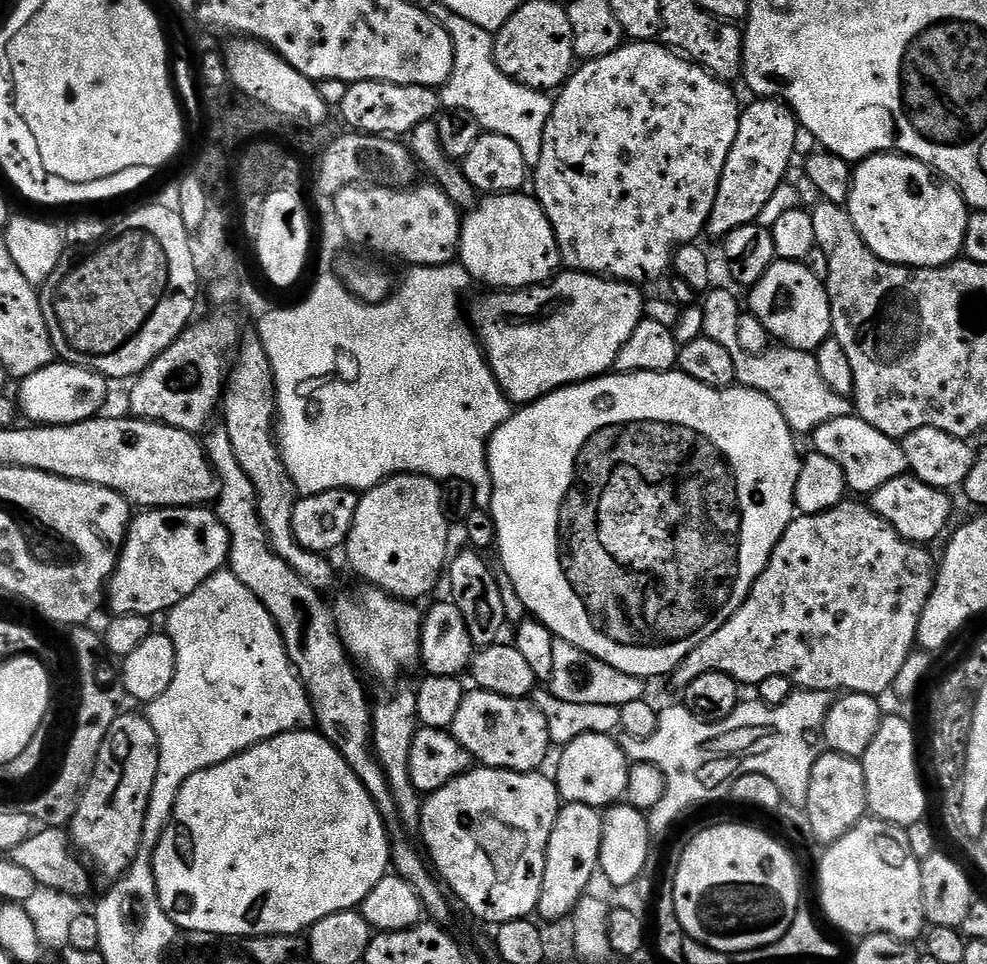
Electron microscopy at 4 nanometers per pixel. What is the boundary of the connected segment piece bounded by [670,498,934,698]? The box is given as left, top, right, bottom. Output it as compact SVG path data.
M846 498L838 506L826 510L822 514L810 514L809 516L797 515L790 522L790 526L782 534L778 546L772 551L770 562L766 570L754 582L754 586L748 591L748 596L740 604L740 607L732 613L732 617L726 621L706 642L696 644L686 658L670 674L670 681L676 687L676 690L682 690L694 682L694 678L702 678L702 674L711 672L721 672L730 678L734 678L736 683L741 686L755 686L761 684L766 678L775 676L789 677L797 689L806 692L831 692L833 694L847 694L857 692L867 696L883 697L883 692L887 693L892 687L902 664L906 662L907 656L910 655L917 647L916 631L918 630L919 619L922 617L923 607L926 606L927 599L930 598L933 579L934 579L934 560L928 557L929 549L927 547L911 544L910 541L904 540L867 503L859 504L856 498Z

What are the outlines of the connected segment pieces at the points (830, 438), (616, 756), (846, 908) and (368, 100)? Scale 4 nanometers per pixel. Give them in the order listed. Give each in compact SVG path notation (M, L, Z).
M855 414L846 418L834 418L830 422L822 422L822 426L818 426L810 433L810 440L815 452L838 462L853 493L874 493L878 490L878 486L886 486L886 482L905 475L909 471L903 443L882 434L882 430L874 430L870 422L866 422Z
M596 733L580 735L564 746L556 778L560 797L565 803L609 807L625 795L629 765L628 757L611 735Z
M865 818L838 842L827 845L823 852L820 904L842 931L855 938L881 932L909 942L915 941L915 936L919 937L925 931L922 870L920 861L910 850L905 829L885 820Z
M358 82L348 85L346 98L338 107L338 116L353 132L365 132L367 136L404 138L419 123L436 120L441 108L440 93L434 88L413 84Z

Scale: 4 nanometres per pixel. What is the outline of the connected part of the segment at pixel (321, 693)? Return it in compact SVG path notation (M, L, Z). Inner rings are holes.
M212 426L207 429L202 443L218 481L214 511L222 526L226 526L227 567L238 578L238 582L242 582L242 586L246 586L246 590L250 590L250 594L254 594L254 598L258 598L258 602L266 606L270 618L274 618L288 661L303 682L308 695L316 719L315 731L325 736L330 746L334 746L334 750L338 750L338 754L346 758L346 766L354 770L358 782L366 786L366 794L370 794L370 798L376 803L376 809L380 811L380 817L384 819L384 827L390 837L391 871L406 878L406 882L414 886L418 898L424 903L429 921L441 926L447 925L447 920L452 916L452 908L448 905L449 897L421 851L418 848L416 850L408 841L409 833L400 820L390 782L378 762L376 751L372 749L372 711L364 688L360 685L361 673L340 641L329 601L327 604L320 597L323 596L321 589L310 587L270 546L268 535L258 518L254 488L250 486L250 478L246 478L246 470L238 466L234 446L230 446L230 434L226 434L222 426Z

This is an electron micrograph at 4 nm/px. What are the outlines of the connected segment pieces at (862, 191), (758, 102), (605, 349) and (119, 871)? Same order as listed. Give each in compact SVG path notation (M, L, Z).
M877 154L868 156L865 160L859 161L855 165L852 173L852 189L848 195L848 203L846 205L850 218L854 222L854 226L858 230L858 234L862 238L862 242L866 242L866 246L870 246L870 250L878 258L882 258L891 264L904 264L907 268L941 268L944 264L951 264L963 253L964 239L966 238L966 226L970 209L968 203L964 201L964 195L956 188L954 184L949 184L943 179L937 178L932 169L920 160L916 160L913 156L902 156L899 154Z
M756 98L751 102L749 108L747 105L741 111L738 138L734 138L734 146L730 146L722 182L718 182L718 198L714 198L714 210L710 210L706 229L709 237L723 238L738 230L738 226L757 223L762 210L766 210L766 202L774 198L774 190L785 183L794 164L796 116L780 100Z
M564 270L553 276L546 284L536 284L532 288L515 290L492 290L487 294L489 296L482 297L473 306L472 316L470 312L470 323L477 340L480 341L481 348L484 349L484 356L488 360L498 386L504 392L506 399L516 406L533 404L535 400L541 400L544 396L549 396L551 392L557 392L559 388L567 388L569 384L583 384L586 380L594 380L597 376L611 373L616 367L618 350L622 350L622 345L629 340L630 334L634 334L641 320L645 319L643 312L645 293L637 285L628 284L625 280L609 280L603 276L591 276L588 272Z
M136 710L121 711L106 738L102 738L102 750L98 750L93 777L81 794L77 812L70 823L70 839L77 853L87 861L93 873L96 871L98 875L105 876L108 882L125 876L138 854L150 790L154 790L154 778L158 778L158 734L154 734L154 726L150 726L147 715L140 713L139 716L138 713Z

